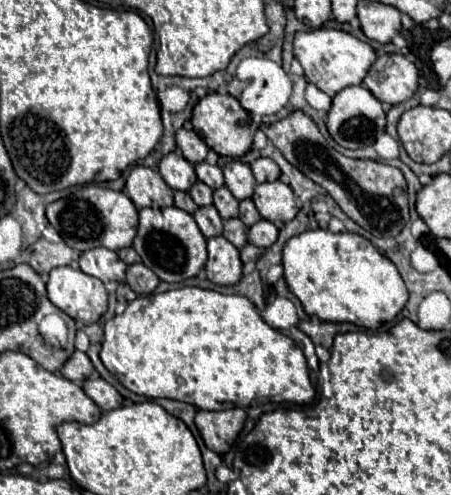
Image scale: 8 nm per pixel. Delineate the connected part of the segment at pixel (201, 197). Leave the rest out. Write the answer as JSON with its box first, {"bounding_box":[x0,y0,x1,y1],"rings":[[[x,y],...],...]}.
{"bounding_box":[189,182,213,206],"rings":[[[195,182],[193,188],[189,190],[189,194],[197,206],[211,206],[213,204],[213,190],[209,186],[205,186],[203,182]]]}

